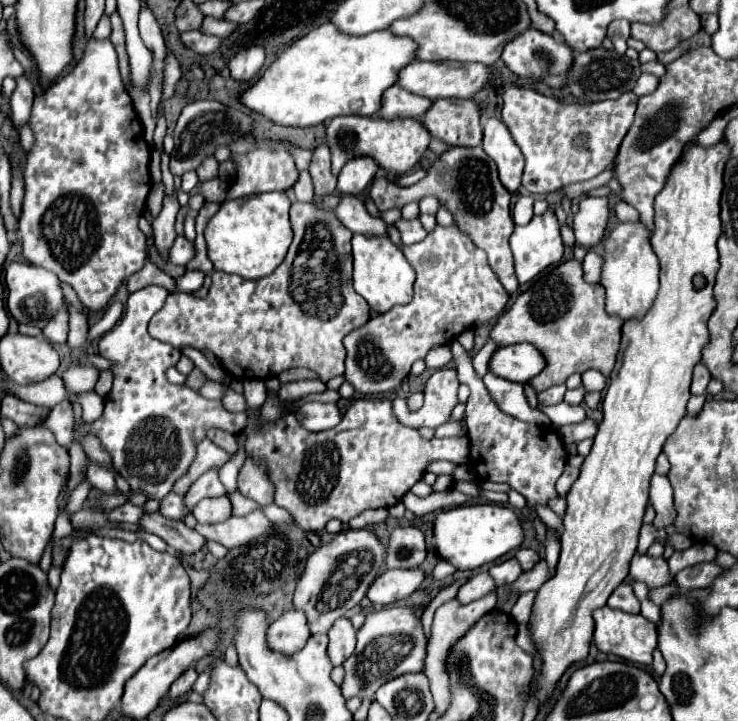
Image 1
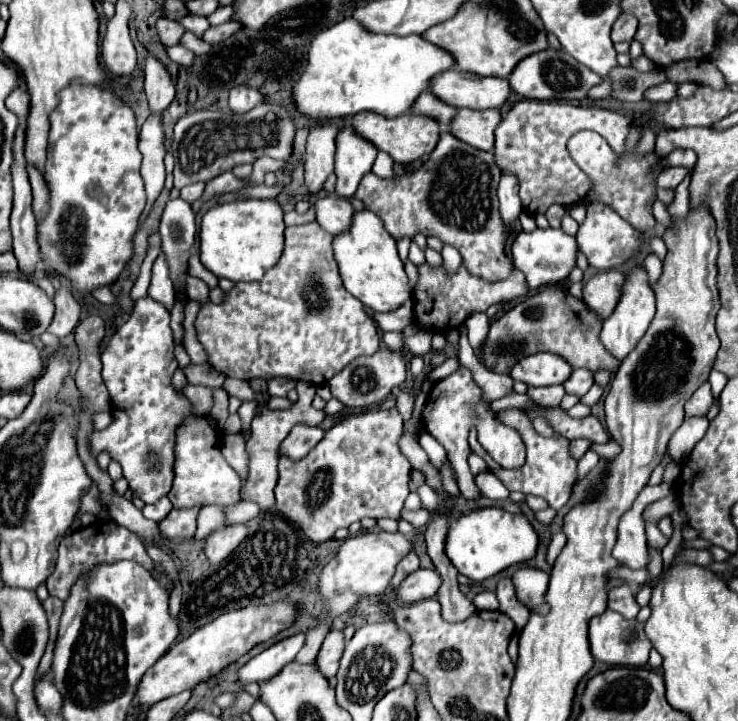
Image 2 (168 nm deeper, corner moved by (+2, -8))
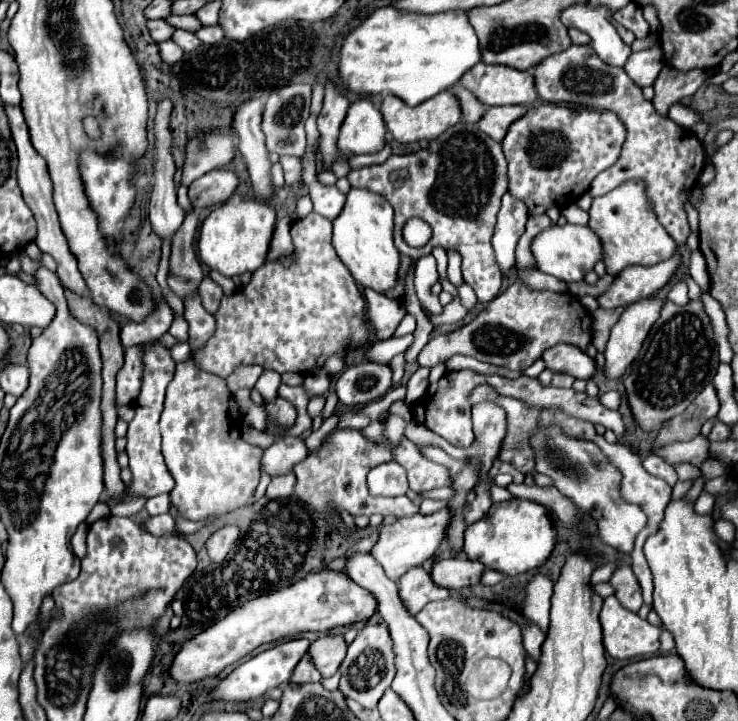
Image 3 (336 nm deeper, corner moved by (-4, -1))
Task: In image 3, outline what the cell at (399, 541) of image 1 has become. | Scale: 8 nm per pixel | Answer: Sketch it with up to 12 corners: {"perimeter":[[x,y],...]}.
{"perimeter":[[423,566],[399,578],[399,596],[411,614],[427,602],[451,598]]}

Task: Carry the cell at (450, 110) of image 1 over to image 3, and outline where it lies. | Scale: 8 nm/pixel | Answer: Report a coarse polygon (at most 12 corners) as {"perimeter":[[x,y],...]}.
{"perimeter":[[527,106],[485,108],[479,130],[501,142]]}

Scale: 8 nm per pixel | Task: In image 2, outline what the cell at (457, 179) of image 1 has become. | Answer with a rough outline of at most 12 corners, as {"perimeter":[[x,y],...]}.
{"perimeter":[[441,133],[413,173],[353,197],[395,239],[435,235],[509,277],[493,153]]}

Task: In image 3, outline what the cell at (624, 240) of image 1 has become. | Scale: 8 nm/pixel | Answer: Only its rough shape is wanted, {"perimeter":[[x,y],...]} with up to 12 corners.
{"perimeter":[[641,298],[611,328],[607,378],[619,378],[639,354],[663,300]]}

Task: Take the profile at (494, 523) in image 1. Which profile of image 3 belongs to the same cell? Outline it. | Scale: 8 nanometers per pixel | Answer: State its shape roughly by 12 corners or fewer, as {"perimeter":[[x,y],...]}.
{"perimeter":[[493,504],[465,530],[463,552],[515,576],[555,546],[545,506]]}

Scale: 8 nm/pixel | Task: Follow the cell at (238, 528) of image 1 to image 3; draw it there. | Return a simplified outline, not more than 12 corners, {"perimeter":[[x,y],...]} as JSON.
{"perimeter":[[225,526],[211,534],[207,552],[213,562],[223,562],[239,526]]}

